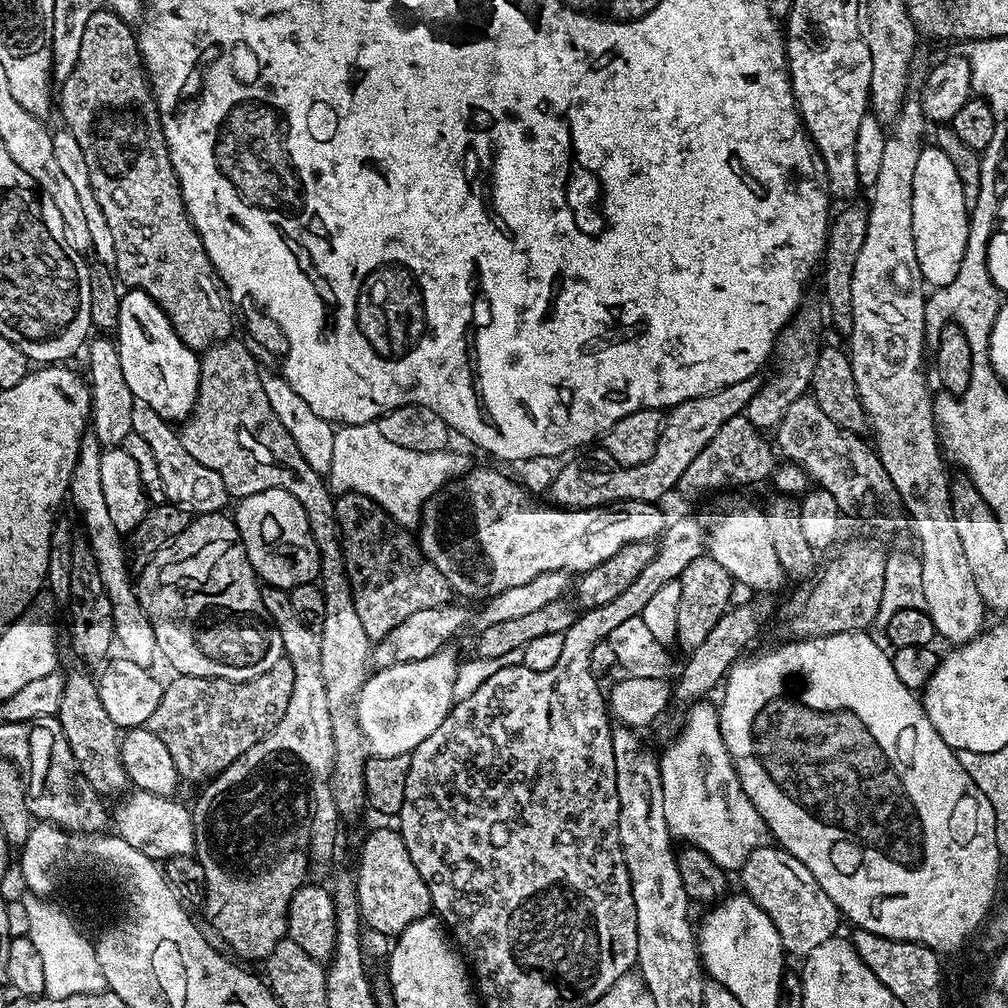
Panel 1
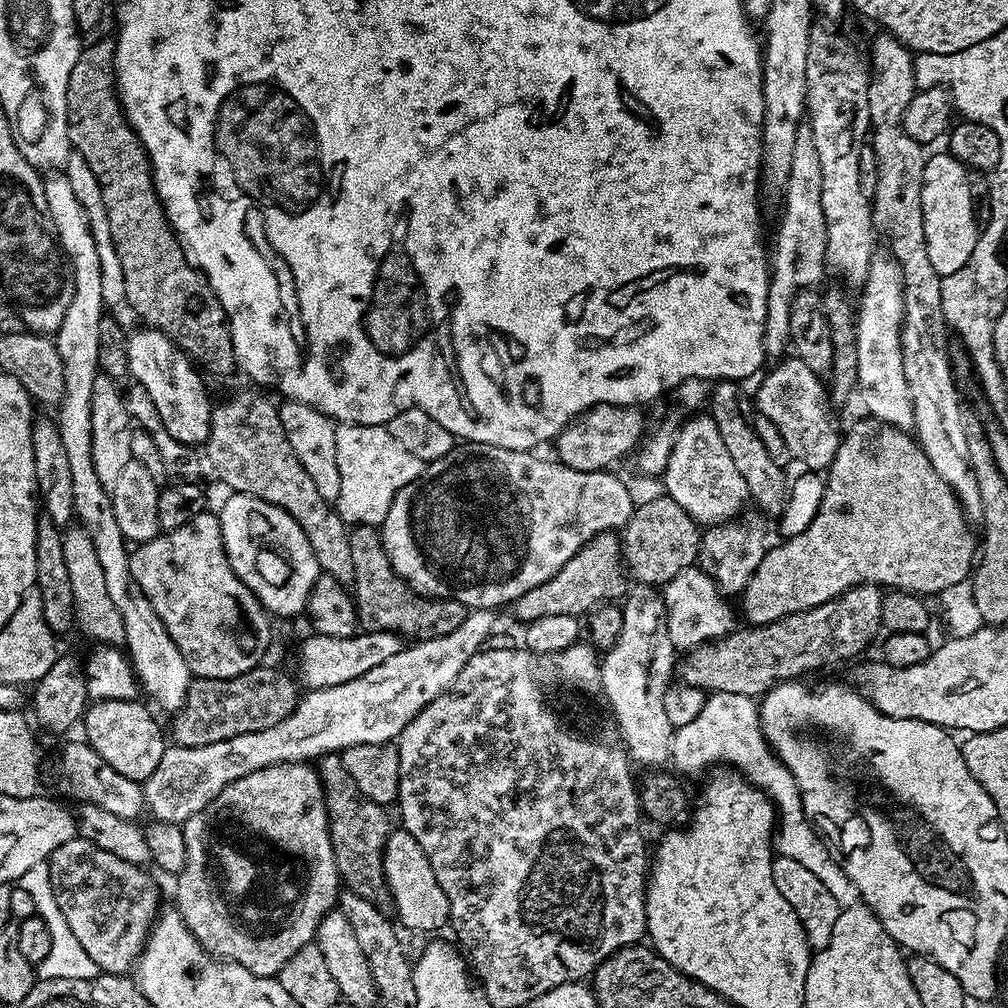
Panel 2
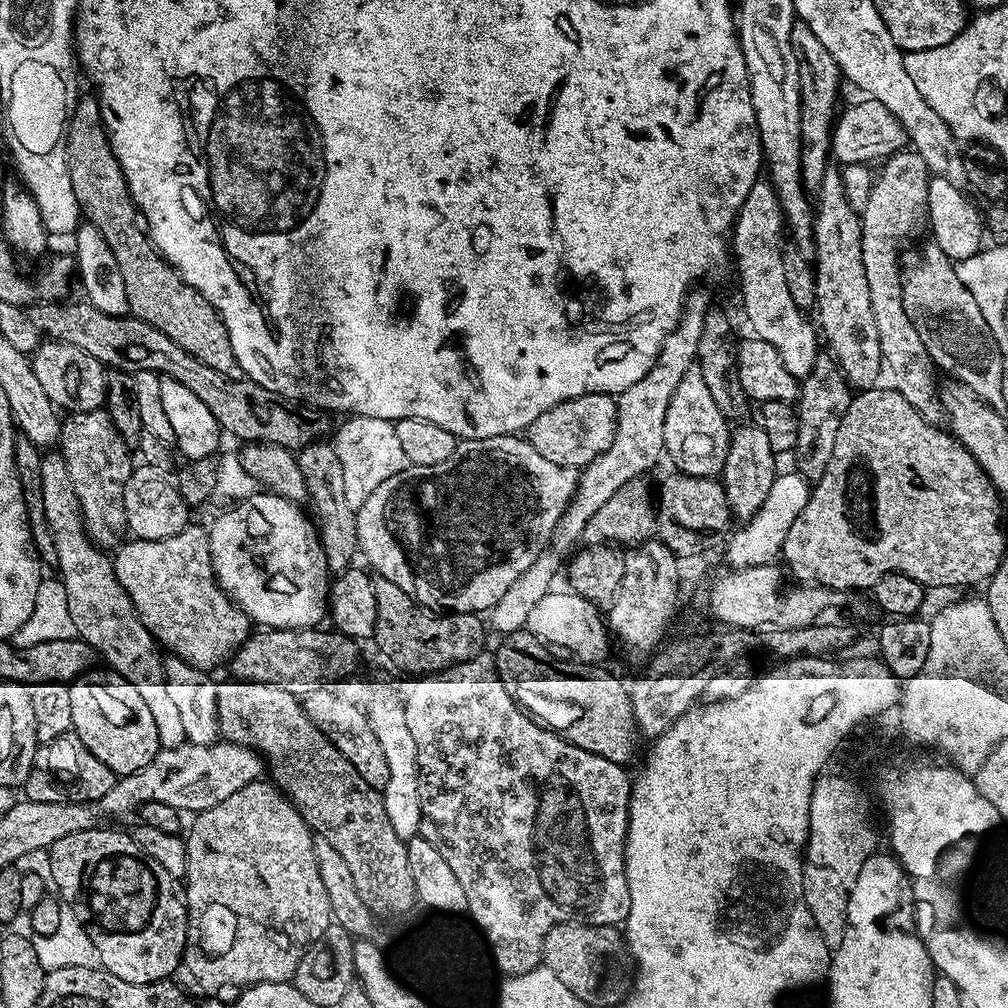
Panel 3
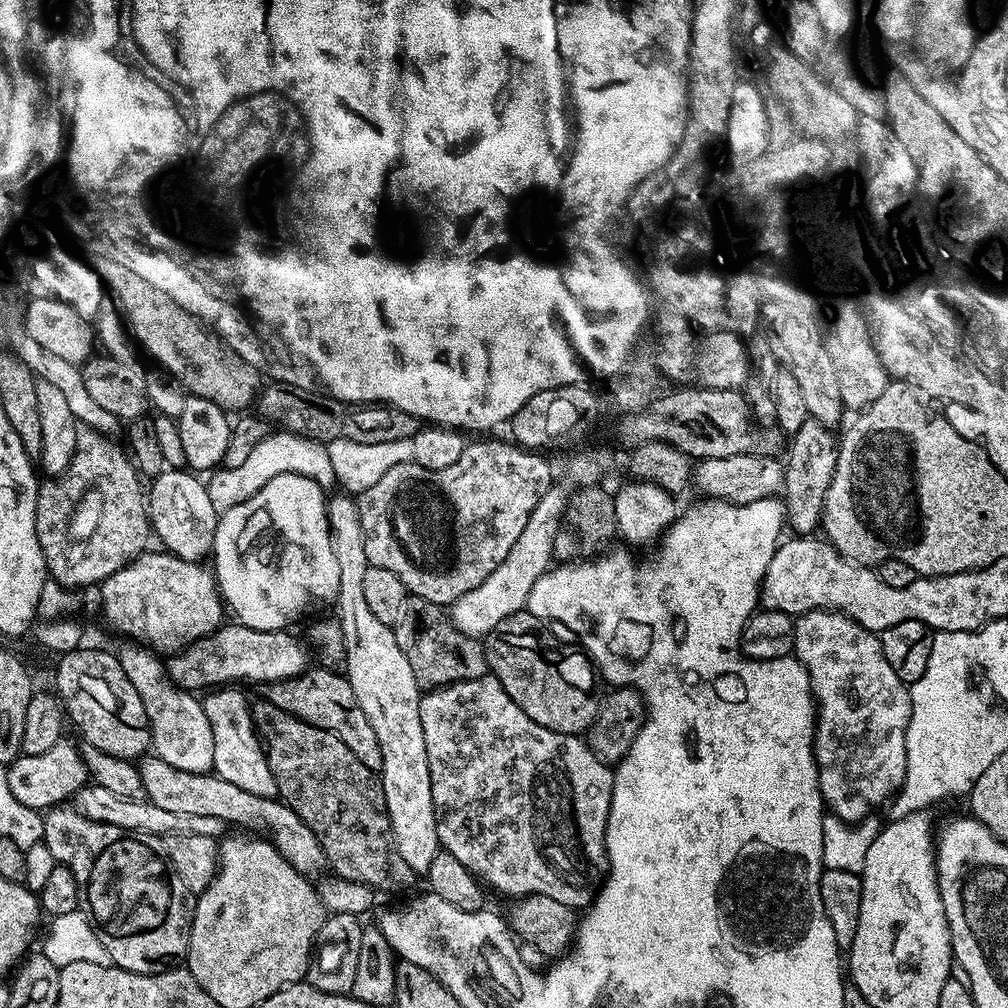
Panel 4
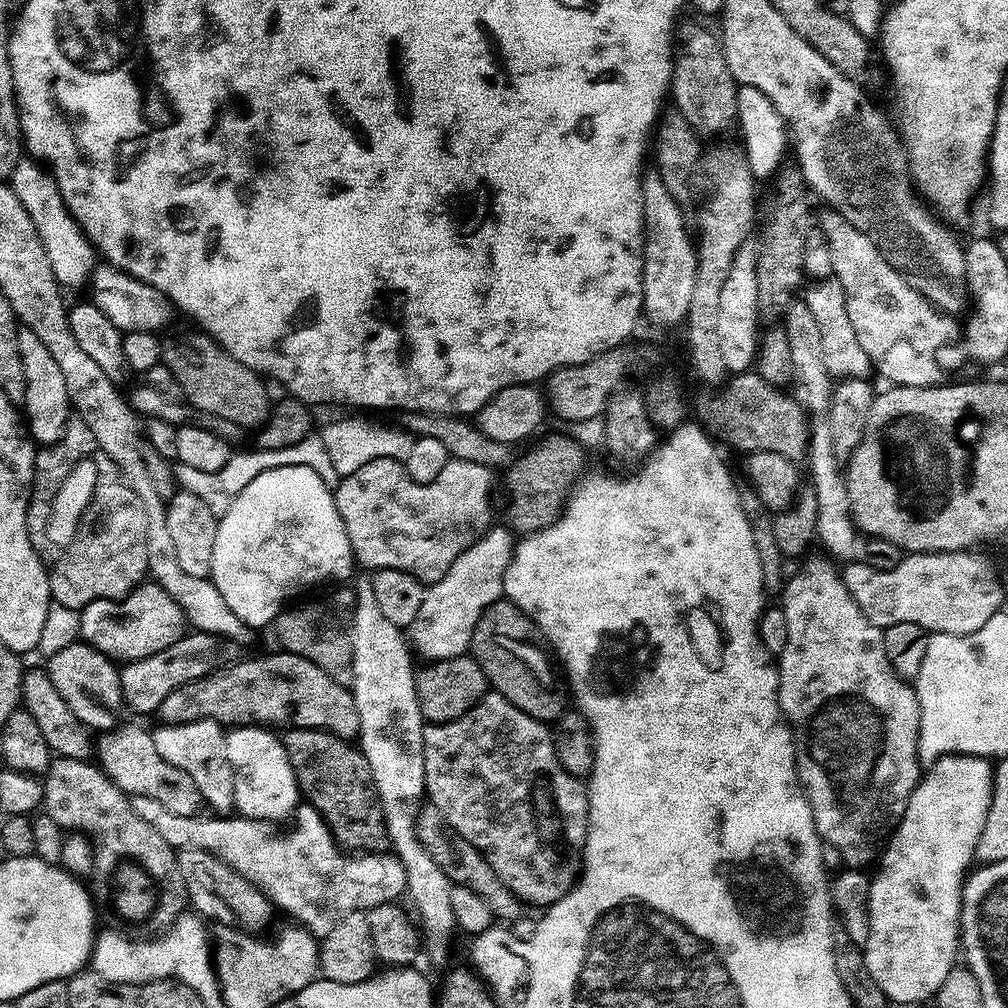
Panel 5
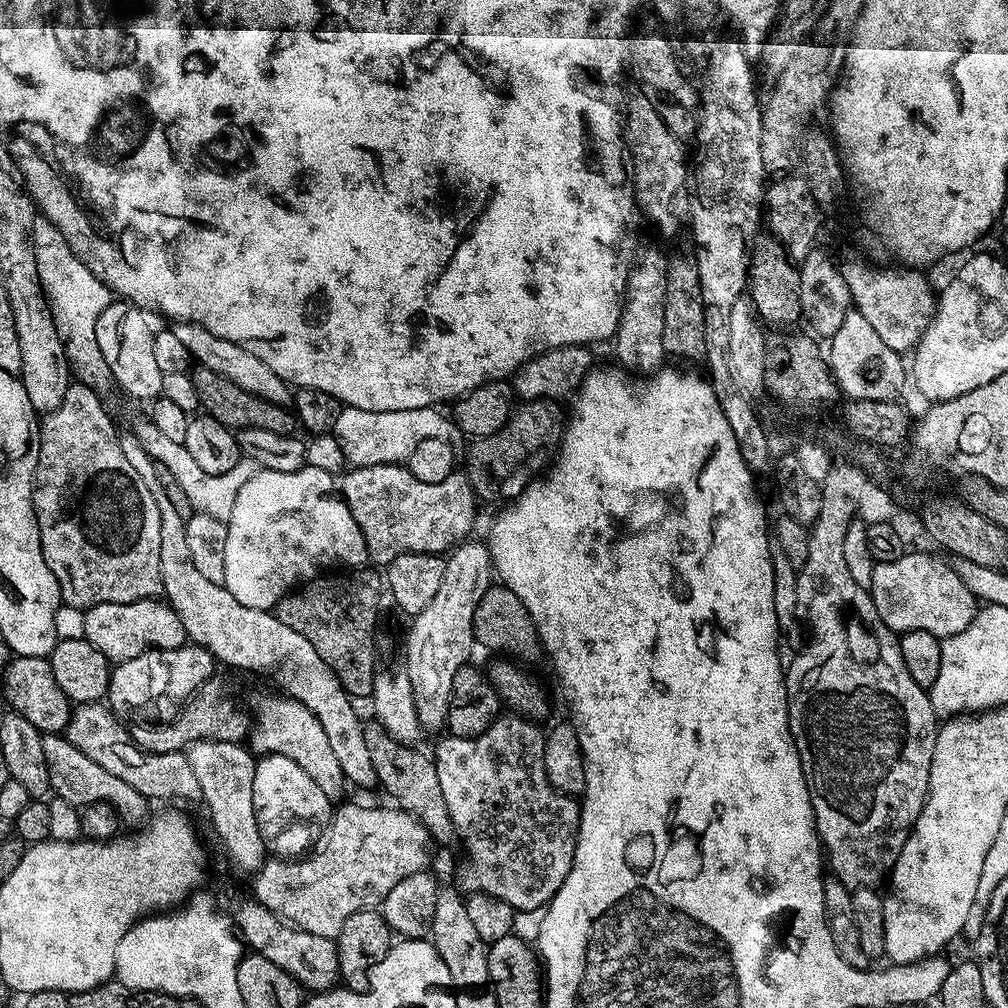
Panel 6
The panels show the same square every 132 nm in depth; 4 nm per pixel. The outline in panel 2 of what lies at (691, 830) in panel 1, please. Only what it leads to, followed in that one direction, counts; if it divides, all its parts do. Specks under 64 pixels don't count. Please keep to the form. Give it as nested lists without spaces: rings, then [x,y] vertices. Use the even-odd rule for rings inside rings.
[[[726,691],[709,693],[702,710],[689,724],[673,731],[670,762],[673,769],[684,776],[694,776],[709,768],[721,765],[734,767],[749,784],[767,793],[777,811],[777,827],[774,832],[775,851],[784,857],[801,863],[806,870],[817,875],[826,890],[833,895],[841,910],[859,905],[860,891],[842,871],[831,849],[813,828],[804,812],[800,787],[790,770],[773,752],[761,729],[759,707],[755,699],[744,694]]]

